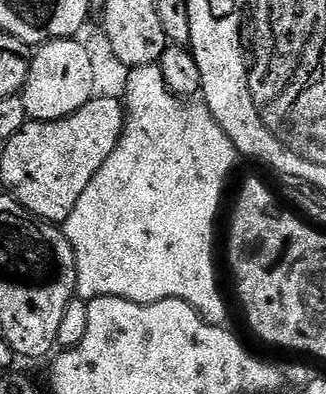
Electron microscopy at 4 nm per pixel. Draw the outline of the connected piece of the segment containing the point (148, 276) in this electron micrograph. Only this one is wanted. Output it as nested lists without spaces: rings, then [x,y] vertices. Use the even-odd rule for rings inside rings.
[[[149,64],[143,68],[135,68],[127,78],[127,88],[124,95],[124,107],[126,109],[126,125],[122,131],[120,142],[112,154],[108,154],[108,162],[96,170],[96,178],[88,182],[88,190],[80,194],[80,202],[68,214],[64,231],[68,242],[74,251],[76,258],[76,270],[78,271],[77,295],[89,302],[105,296],[119,296],[128,302],[137,304],[155,304],[161,300],[183,300],[188,302],[210,324],[225,325],[226,304],[218,293],[218,276],[214,273],[214,219],[218,216],[218,207],[222,204],[222,191],[226,188],[226,179],[234,168],[234,156],[236,149],[234,143],[224,134],[222,127],[216,122],[216,118],[198,102],[187,102],[185,99],[174,96],[164,82],[164,74],[158,64]]]

